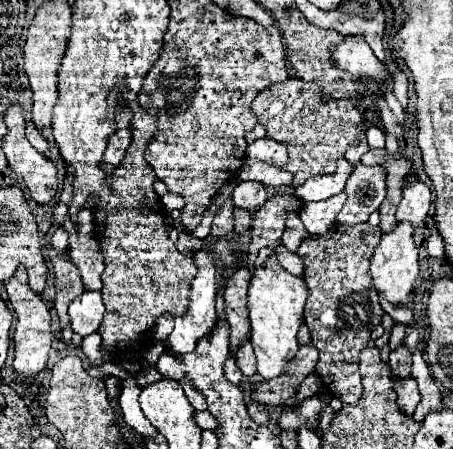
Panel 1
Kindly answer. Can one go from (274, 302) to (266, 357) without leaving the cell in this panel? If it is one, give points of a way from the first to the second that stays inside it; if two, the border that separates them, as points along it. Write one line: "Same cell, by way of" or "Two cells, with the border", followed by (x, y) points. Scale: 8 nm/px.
Same cell, by way of (272, 352), (270, 362)

